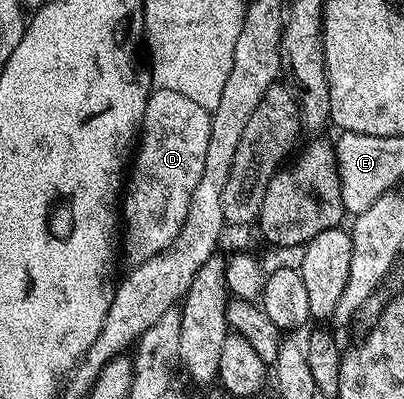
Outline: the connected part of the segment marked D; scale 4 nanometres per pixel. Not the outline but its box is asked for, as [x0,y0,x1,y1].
[122,88,212,265]

